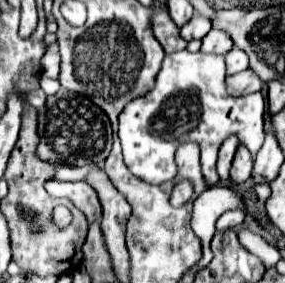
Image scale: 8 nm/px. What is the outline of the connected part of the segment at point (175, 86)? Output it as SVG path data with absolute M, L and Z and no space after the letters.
M180 50L164 58L154 90L128 102L120 114L118 134L122 140L124 162L134 176L150 184L162 184L172 180L176 176L176 148L184 142L194 140L202 148L202 174L208 186L214 186L218 182L218 148L230 134L236 134L240 142L248 146L252 156L260 150L264 142L264 98L260 92L232 98L224 88L224 78L224 56Z

